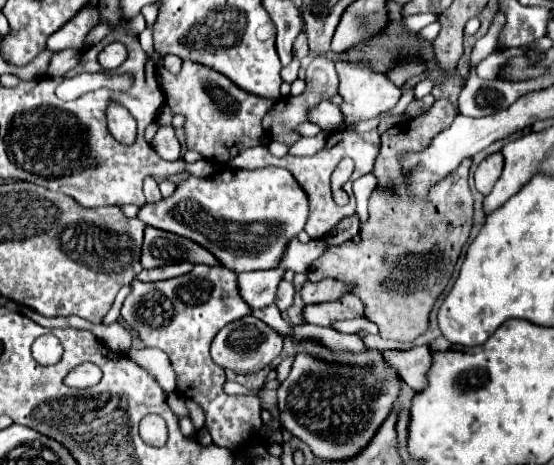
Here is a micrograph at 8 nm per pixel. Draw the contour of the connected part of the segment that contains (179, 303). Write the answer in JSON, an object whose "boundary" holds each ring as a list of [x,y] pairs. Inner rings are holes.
{"boundary":[[[194,265],[194,269],[186,275],[156,283],[142,283],[134,279],[122,305],[122,319],[128,329],[140,337],[144,347],[162,349],[170,357],[176,373],[176,393],[202,407],[206,415],[204,429],[208,429],[216,445],[228,449],[234,449],[242,437],[260,429],[260,401],[256,395],[230,397],[224,393],[222,385],[226,375],[224,369],[212,361],[210,343],[224,325],[248,313],[250,307],[238,295],[236,273],[208,265]]]}

